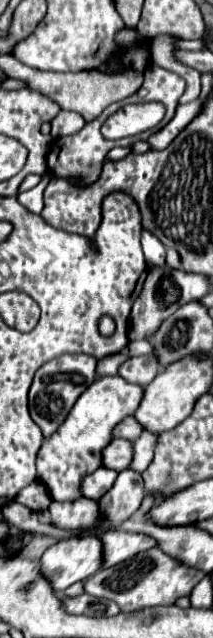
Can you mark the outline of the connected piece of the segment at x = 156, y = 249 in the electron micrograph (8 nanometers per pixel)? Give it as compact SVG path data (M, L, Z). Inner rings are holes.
M143 229L141 245L143 245L143 253L145 253L147 263L155 263L155 265L163 265L165 263L165 247L155 235L151 235L151 231Z

